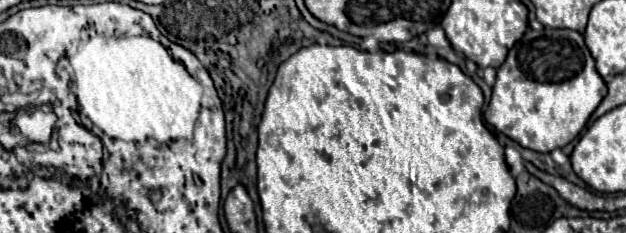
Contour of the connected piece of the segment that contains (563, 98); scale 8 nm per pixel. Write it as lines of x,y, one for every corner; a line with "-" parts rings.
528,28
498,68
492,100
484,110
484,118
524,148
552,152
554,148
570,144
582,132
604,96
606,84
580,32
554,28
536,32

